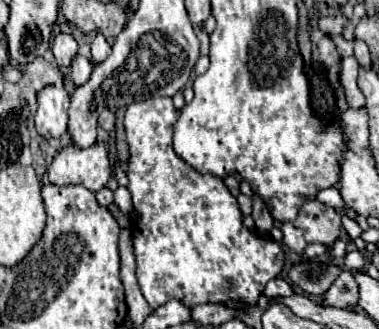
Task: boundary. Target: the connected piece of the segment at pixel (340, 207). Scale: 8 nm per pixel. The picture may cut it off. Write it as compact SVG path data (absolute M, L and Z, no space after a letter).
M330 187L330 189L322 189L322 191L318 191L316 193L316 199L318 201L322 201L324 205L330 205L330 207L334 207L338 213L348 213L350 217L354 217L356 213L342 201L342 197L340 197L340 193L338 193L338 189L336 187Z

